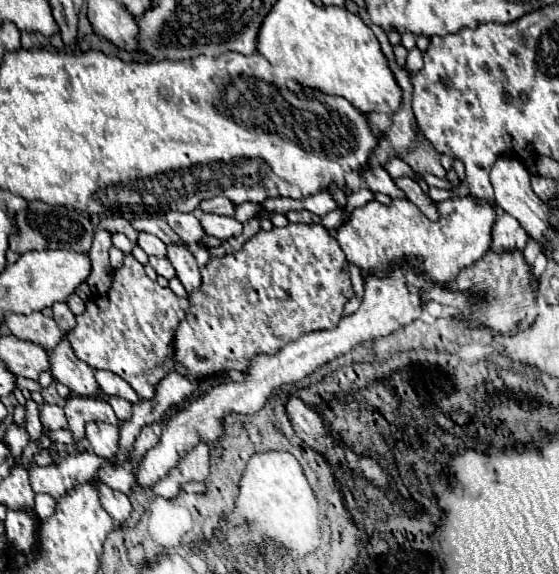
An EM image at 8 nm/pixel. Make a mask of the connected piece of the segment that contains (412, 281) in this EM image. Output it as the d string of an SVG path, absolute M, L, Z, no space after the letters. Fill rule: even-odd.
M471 196L439 202L437 208L439 220L435 222L421 214L421 210L409 200L393 200L389 206L371 200L355 208L349 220L339 226L337 242L341 244L347 260L359 266L361 272L367 272L365 296L359 310L347 318L341 318L341 322L331 330L309 332L299 340L289 342L275 356L257 356L247 370L245 382L219 384L175 412L169 418L169 424L163 426L161 442L143 458L137 472L139 484L145 488L165 478L169 470L177 466L179 458L193 448L193 442L215 446L223 438L223 420L227 414L253 414L263 408L273 388L281 384L295 384L317 366L349 352L353 346L387 336L419 318L423 304L419 292L431 288L433 284L447 284L455 280L459 270L473 266L489 250L491 228L497 220L493 206L485 202L475 204ZM401 258L405 262L397 264Z

